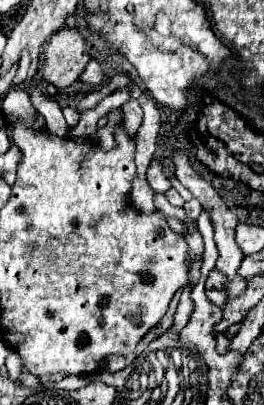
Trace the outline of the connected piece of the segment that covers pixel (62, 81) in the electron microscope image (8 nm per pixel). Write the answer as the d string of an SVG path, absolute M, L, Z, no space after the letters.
M67 25L49 39L43 55L45 61L39 77L57 87L67 87L75 83L79 73L91 59L83 35L77 29L69 29Z

